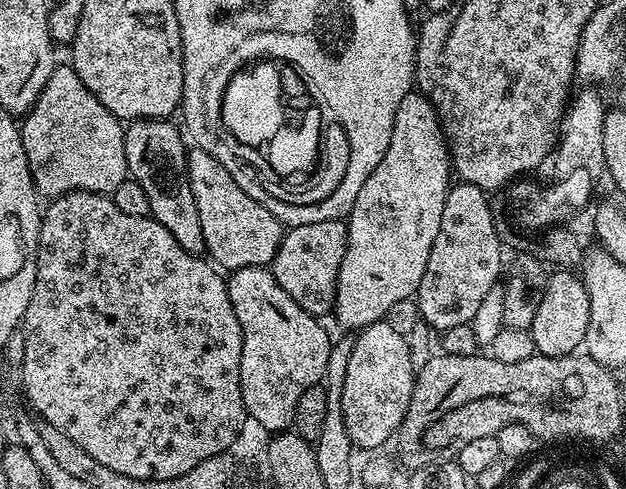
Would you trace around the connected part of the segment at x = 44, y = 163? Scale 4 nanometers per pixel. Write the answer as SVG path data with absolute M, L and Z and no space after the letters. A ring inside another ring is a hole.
M58 65L53 68L43 93L35 105L20 120L23 153L27 153L27 165L31 169L33 184L38 196L52 201L72 191L95 191L111 193L129 175L127 153L125 152L125 127L122 120L114 117L109 110L79 81L72 66Z

